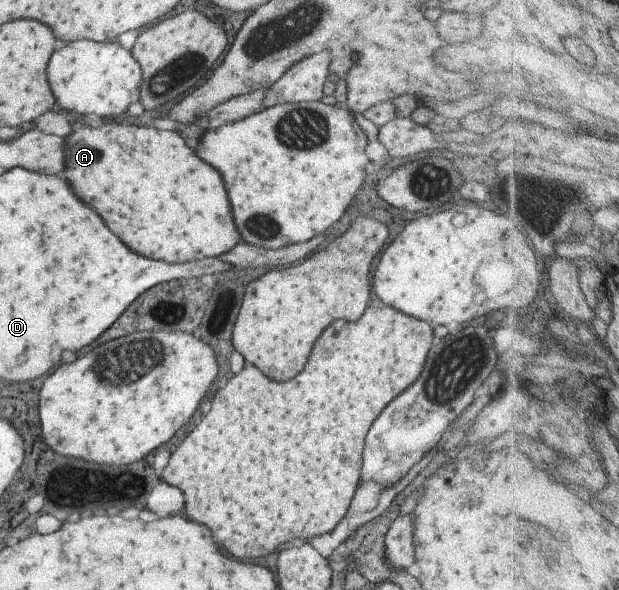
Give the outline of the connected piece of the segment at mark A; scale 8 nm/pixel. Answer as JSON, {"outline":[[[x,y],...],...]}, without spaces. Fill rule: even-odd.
{"outline":[[[104,119],[100,125],[75,126],[64,141],[64,181],[74,189],[80,201],[94,209],[104,225],[120,237],[134,253],[170,264],[220,257],[238,241],[232,223],[228,199],[220,175],[184,145],[178,134],[158,131],[153,126],[121,125]]]}

